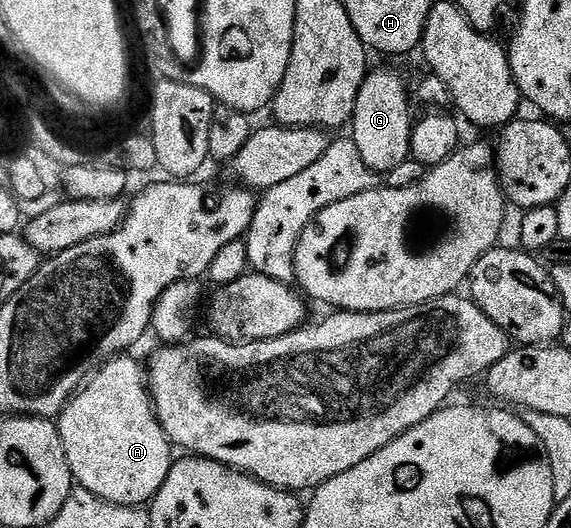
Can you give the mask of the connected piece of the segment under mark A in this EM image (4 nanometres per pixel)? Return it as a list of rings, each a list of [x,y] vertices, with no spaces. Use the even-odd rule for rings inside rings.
[[[118,356],[104,363],[69,399],[56,423],[74,483],[105,502],[141,508],[152,502],[159,488],[163,488],[163,480],[167,480],[167,472],[171,472],[175,461],[175,447],[157,419],[142,363],[140,366],[129,357],[133,356]]]

